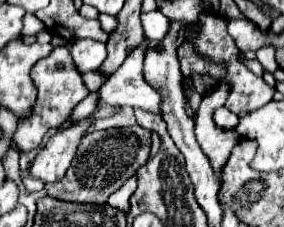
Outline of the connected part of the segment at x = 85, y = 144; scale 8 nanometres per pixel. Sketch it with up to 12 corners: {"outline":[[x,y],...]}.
{"outline":[[140,126],[86,134],[46,194],[104,204],[150,156]]}

